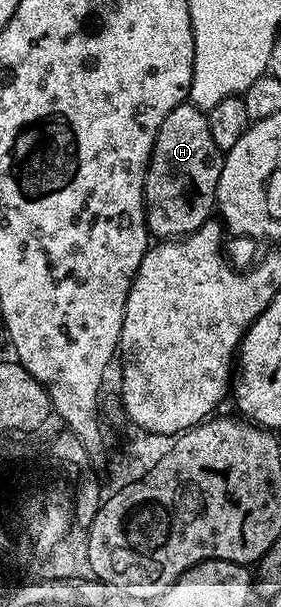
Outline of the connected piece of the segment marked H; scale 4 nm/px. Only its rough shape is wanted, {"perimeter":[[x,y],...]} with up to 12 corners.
{"perimeter":[[172,108],[146,169],[146,229],[211,221],[224,151],[207,111]]}

